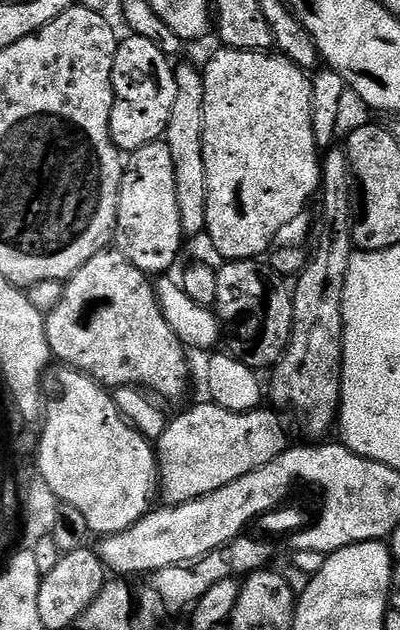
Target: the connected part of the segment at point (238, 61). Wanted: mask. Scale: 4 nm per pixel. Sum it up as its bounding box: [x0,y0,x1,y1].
[203,48,322,261]

